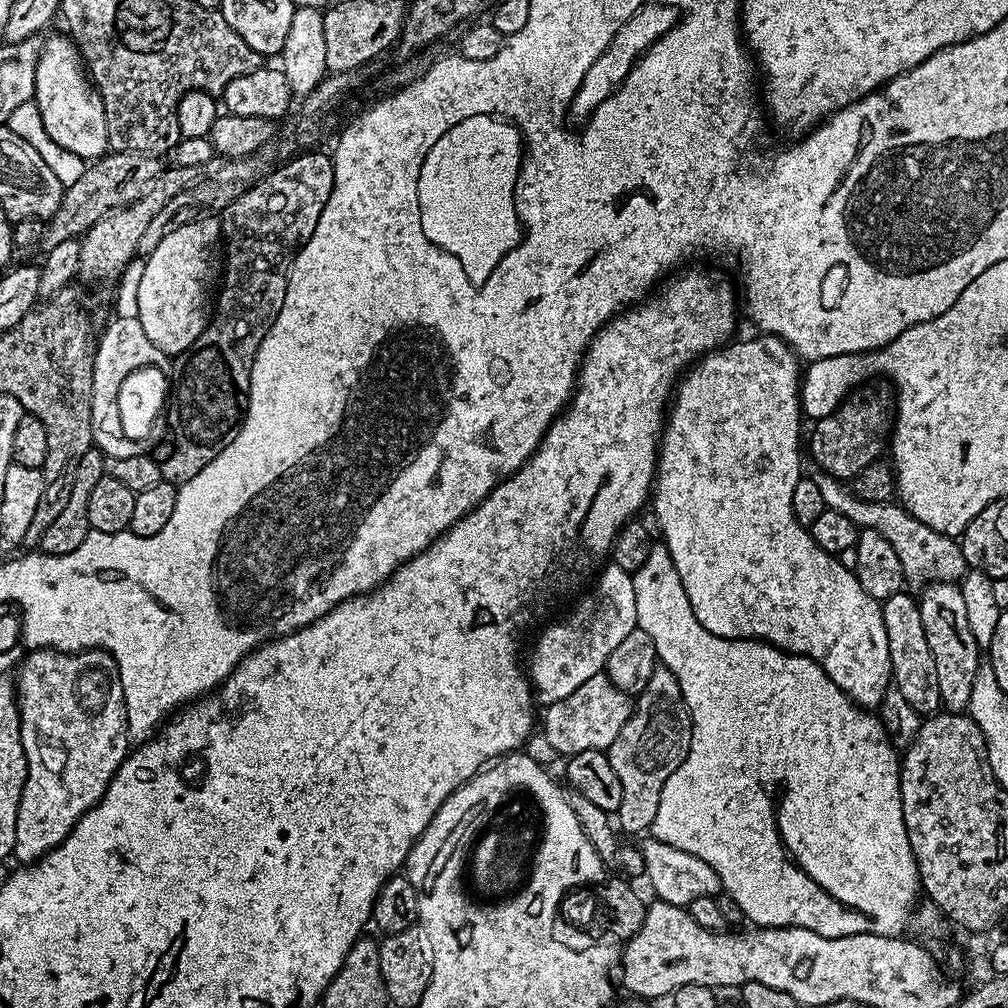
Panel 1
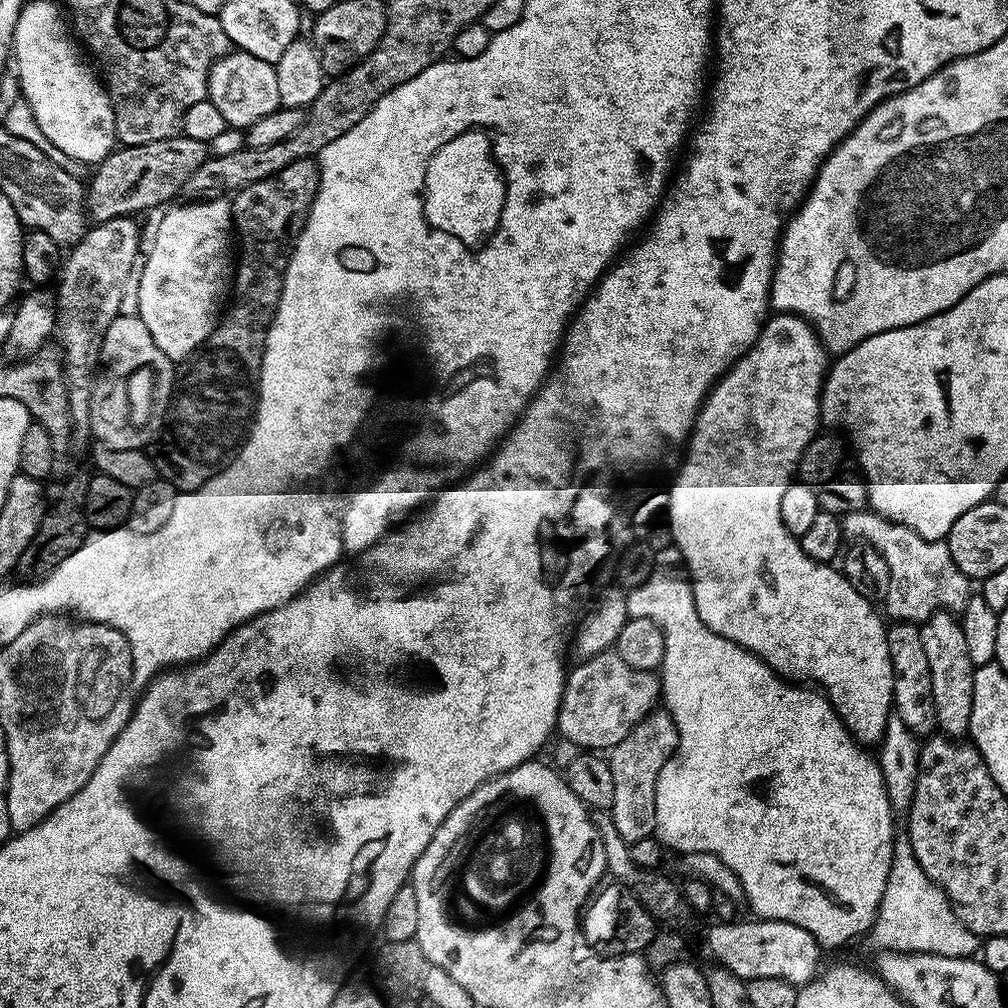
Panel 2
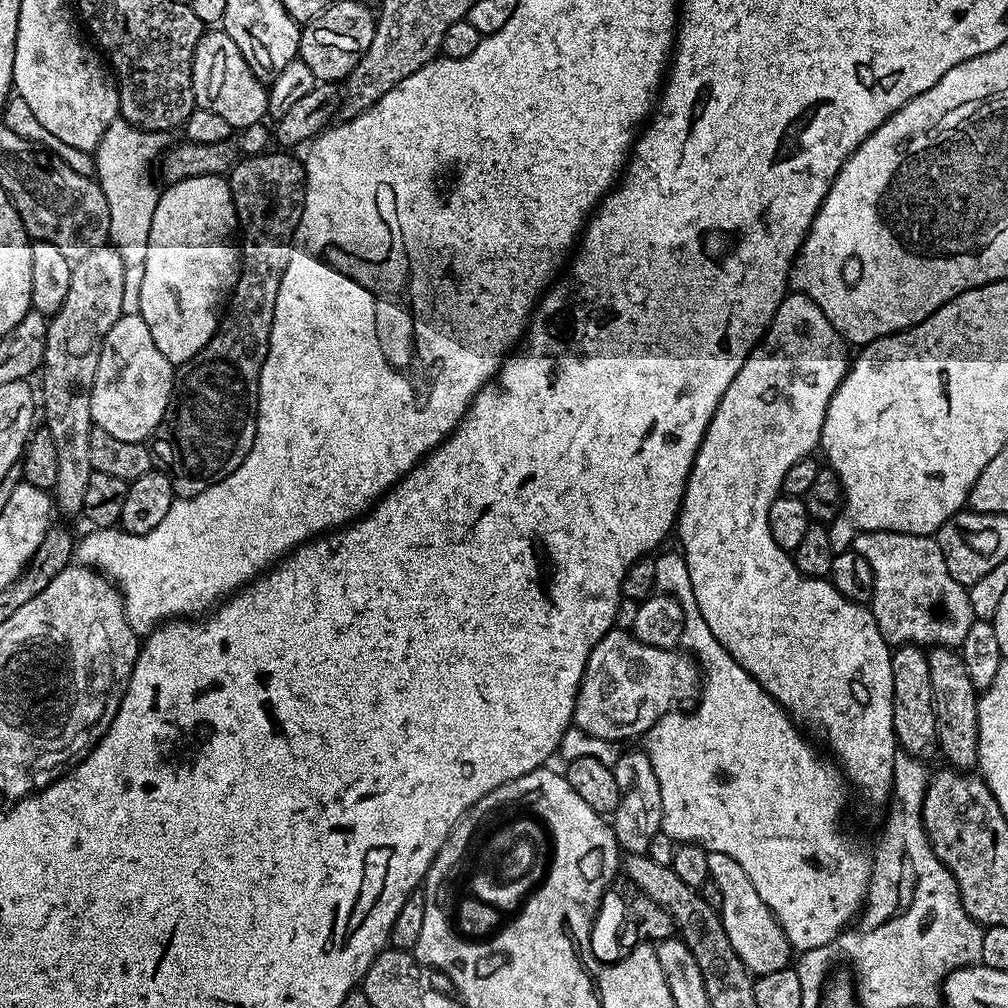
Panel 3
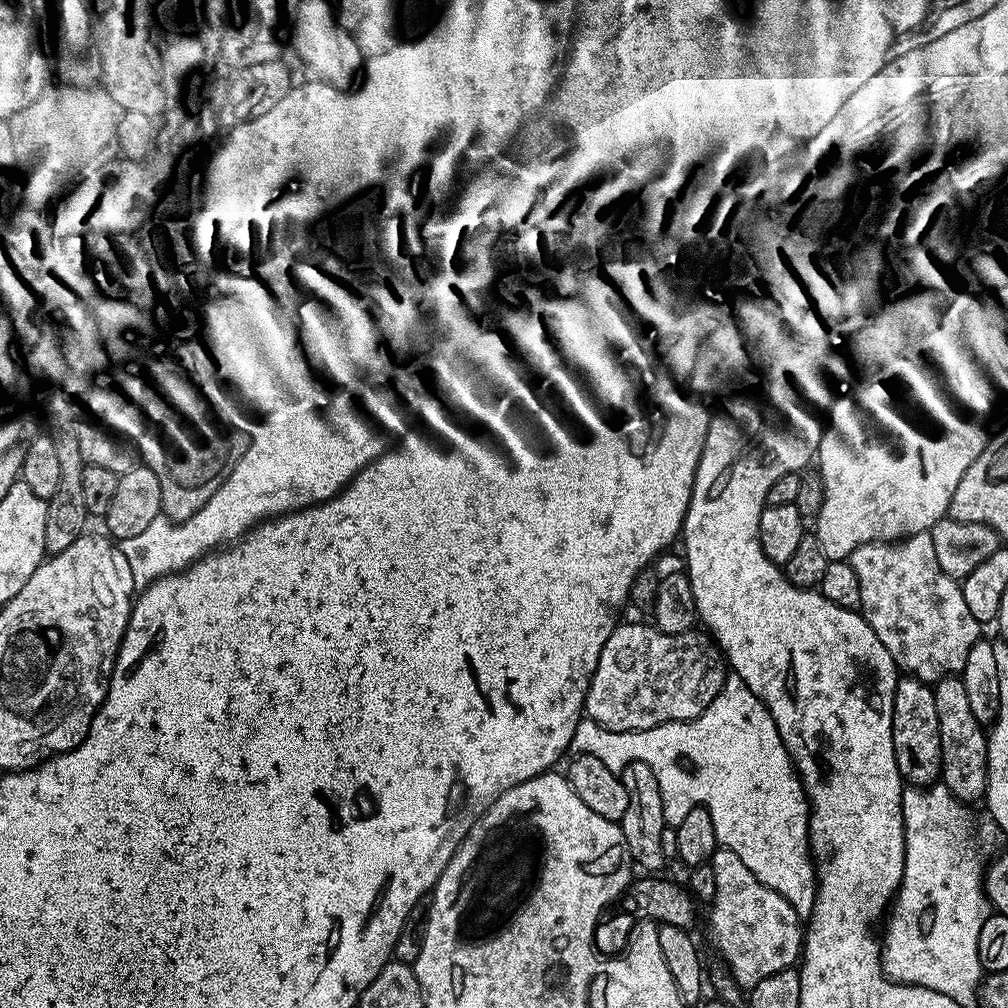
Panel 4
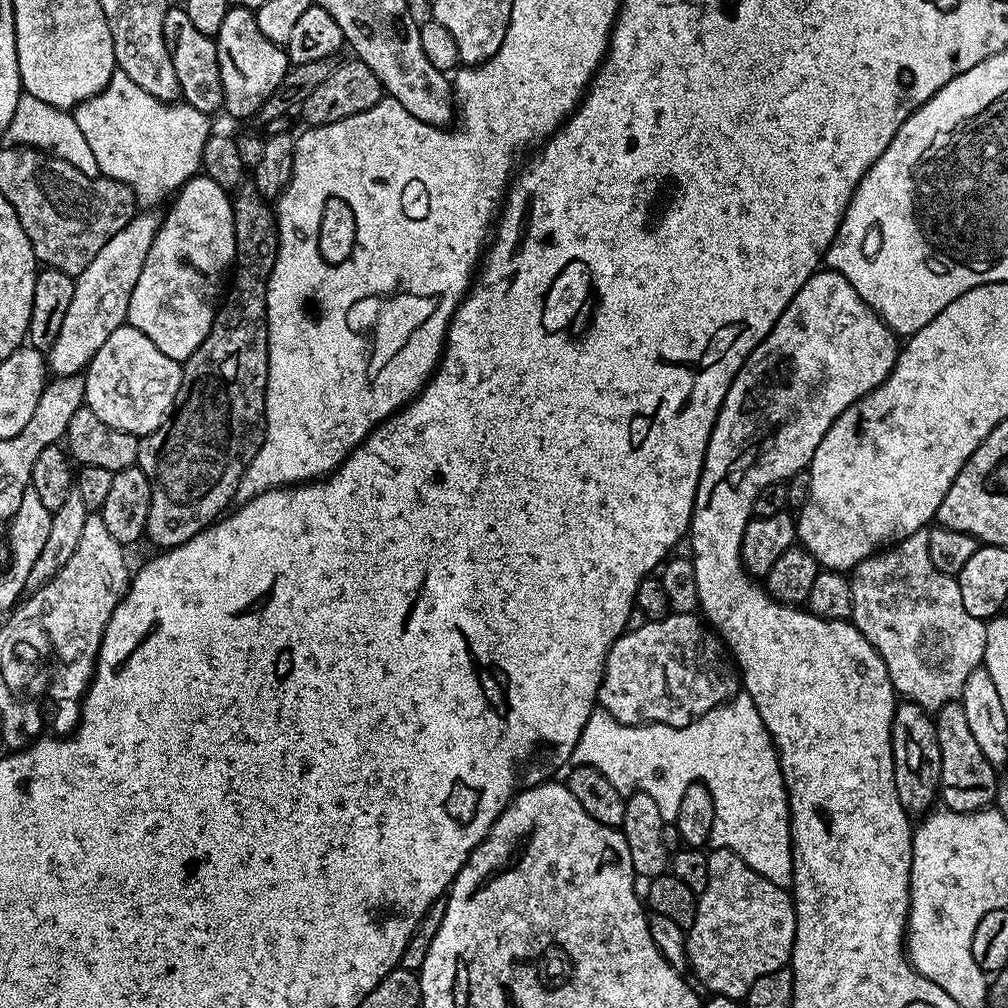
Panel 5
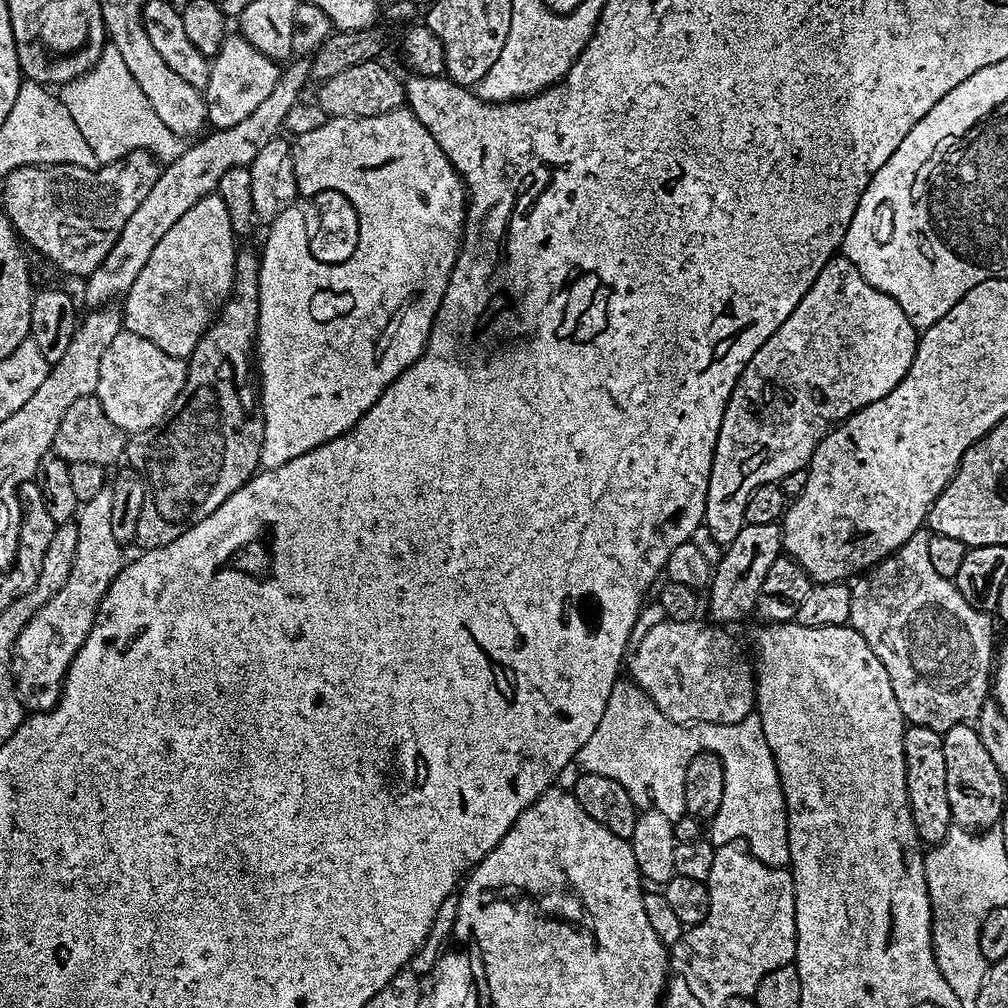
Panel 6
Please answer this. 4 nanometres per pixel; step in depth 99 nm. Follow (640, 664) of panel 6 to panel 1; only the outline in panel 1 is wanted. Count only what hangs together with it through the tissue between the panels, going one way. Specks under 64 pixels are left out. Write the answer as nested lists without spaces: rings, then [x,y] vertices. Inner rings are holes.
[[[601,674],[594,678],[586,678],[586,682],[582,682],[582,686],[578,686],[578,690],[574,690],[574,694],[570,694],[562,702],[554,702],[543,709],[544,740],[554,751],[561,752],[561,757],[564,758],[582,754],[582,750],[603,752],[614,742],[614,738],[618,738],[618,730],[622,730],[622,726],[630,718],[633,703],[633,697],[627,692],[618,690],[618,686],[614,686],[614,682],[610,682],[608,675]]]

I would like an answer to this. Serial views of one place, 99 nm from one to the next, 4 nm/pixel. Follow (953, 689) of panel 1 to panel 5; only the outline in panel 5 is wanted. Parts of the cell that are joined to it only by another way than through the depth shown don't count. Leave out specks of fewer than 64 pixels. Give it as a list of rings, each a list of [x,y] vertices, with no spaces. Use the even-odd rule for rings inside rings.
[[[953,702],[939,708],[934,719],[938,750],[942,750],[939,799],[943,807],[953,808],[956,812],[978,812],[989,807],[998,796],[997,769],[978,747],[978,741],[975,740],[966,719],[966,710],[962,710],[959,702]]]

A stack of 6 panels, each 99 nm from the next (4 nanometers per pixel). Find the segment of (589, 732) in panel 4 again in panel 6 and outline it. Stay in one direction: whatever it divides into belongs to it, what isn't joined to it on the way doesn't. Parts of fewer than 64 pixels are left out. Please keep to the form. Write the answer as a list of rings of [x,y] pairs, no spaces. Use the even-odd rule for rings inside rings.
[[[624,679],[613,686],[610,698],[606,702],[606,710],[602,714],[602,722],[594,726],[594,734],[586,738],[586,746],[582,746],[582,750],[578,750],[574,758],[577,765],[580,763],[579,771],[602,774],[606,778],[614,778],[622,782],[622,786],[626,786],[626,794],[630,794],[637,809],[653,808],[658,810],[658,814],[666,814],[666,818],[676,821],[685,815],[686,766],[699,752],[712,752],[720,757],[724,767],[725,801],[729,805],[736,804],[736,820],[740,823],[741,838],[739,839],[743,841],[752,856],[758,858],[763,864],[768,864],[772,868],[785,867],[790,861],[788,811],[776,763],[770,754],[766,734],[762,734],[760,717],[753,714],[742,718],[742,722],[737,724],[690,724],[687,726],[676,724],[656,709],[652,699],[637,684],[631,679]]]

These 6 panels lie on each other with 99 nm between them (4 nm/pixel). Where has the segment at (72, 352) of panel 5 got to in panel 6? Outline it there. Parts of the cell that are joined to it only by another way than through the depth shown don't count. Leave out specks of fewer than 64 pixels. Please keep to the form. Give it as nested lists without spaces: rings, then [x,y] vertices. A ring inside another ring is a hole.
[[[300,58],[297,64],[289,63],[280,73],[280,80],[270,90],[270,98],[264,99],[250,118],[242,118],[235,126],[229,128],[217,128],[209,131],[209,136],[197,139],[189,143],[184,153],[178,158],[167,161],[160,168],[160,176],[150,186],[150,194],[142,198],[138,210],[130,214],[126,226],[120,232],[120,237],[114,242],[114,246],[106,254],[106,258],[98,268],[93,270],[91,276],[87,277],[84,288],[84,300],[88,306],[104,306],[117,296],[123,297],[134,286],[134,278],[142,274],[142,266],[150,259],[150,254],[158,242],[162,242],[162,234],[194,206],[202,198],[213,195],[222,182],[222,174],[231,168],[247,168],[254,162],[254,158],[262,151],[262,146],[270,142],[276,136],[281,135],[280,127],[284,119],[292,112],[292,107],[300,100],[300,91],[310,84],[312,65],[307,59]]]

